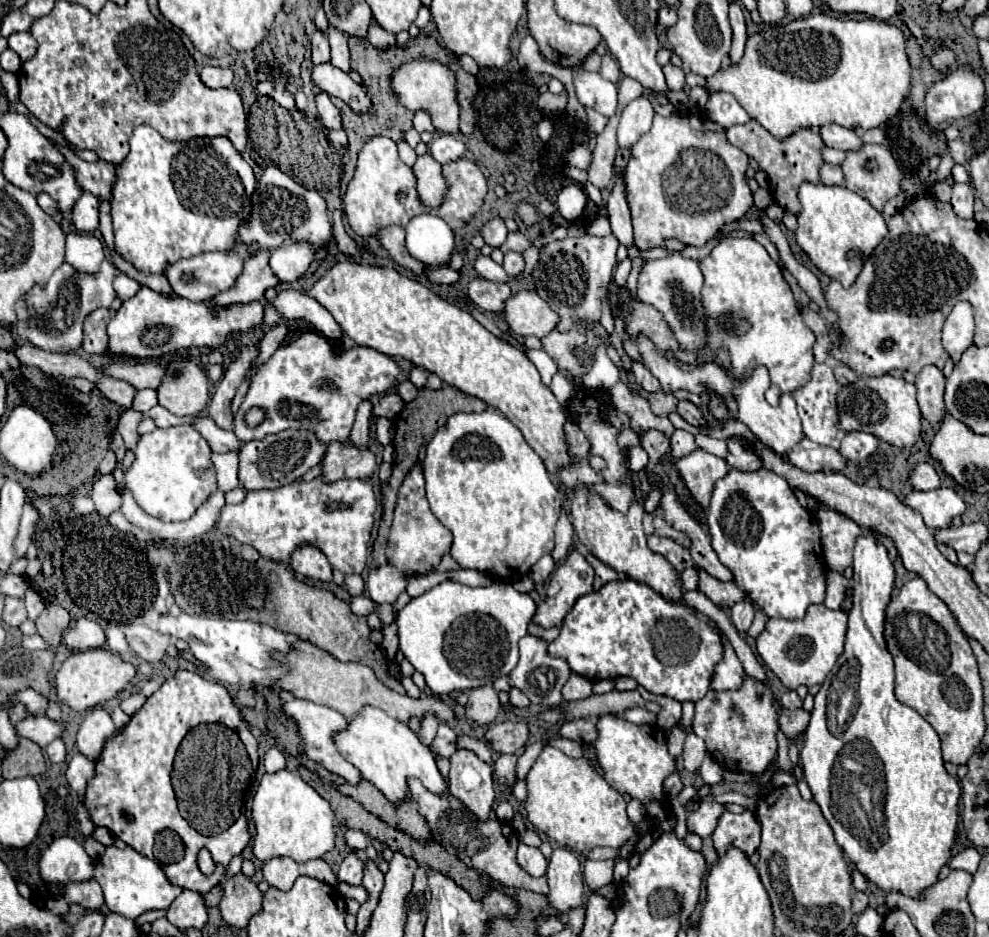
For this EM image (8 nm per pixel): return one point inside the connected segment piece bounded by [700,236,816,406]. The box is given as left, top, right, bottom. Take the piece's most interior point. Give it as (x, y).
(750, 306)

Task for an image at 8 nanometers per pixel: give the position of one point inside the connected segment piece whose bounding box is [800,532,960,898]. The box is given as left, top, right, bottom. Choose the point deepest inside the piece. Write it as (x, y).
(921, 808)

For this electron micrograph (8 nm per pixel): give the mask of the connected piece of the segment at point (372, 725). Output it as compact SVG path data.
M362 706L362 710L348 720L348 726L342 732L334 734L334 744L338 752L360 770L362 778L372 782L386 798L392 798L392 802L396 802L396 798L404 798L404 794L408 792L406 778L410 776L418 778L424 784L424 788L428 788L434 794L442 796L446 790L444 778L438 772L432 750L424 746L404 722L390 718L380 708Z

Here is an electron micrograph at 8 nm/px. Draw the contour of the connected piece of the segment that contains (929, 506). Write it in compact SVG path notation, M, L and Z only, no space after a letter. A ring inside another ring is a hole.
M936 488L936 490L912 490L906 494L904 504L922 514L924 524L932 530L948 528L954 516L960 516L966 510L964 500L952 488Z

